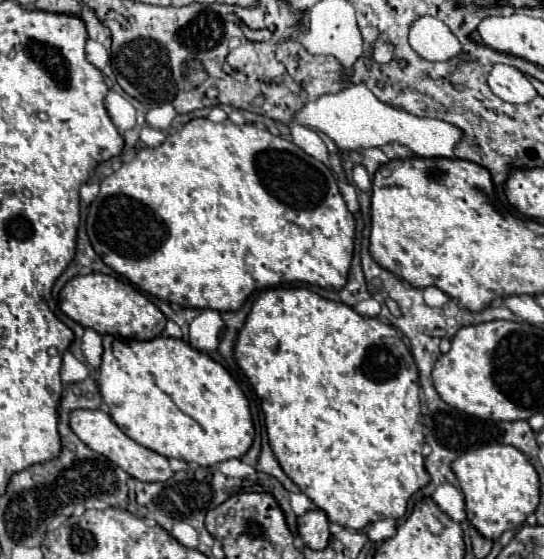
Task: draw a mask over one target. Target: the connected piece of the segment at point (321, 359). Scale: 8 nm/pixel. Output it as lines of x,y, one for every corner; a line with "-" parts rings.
275,287
275,289
261,291
259,297
255,299
255,303
245,319
245,325
237,335
233,353
235,353
239,367
243,369
243,373
247,375
255,393
261,399
269,445
271,445
281,469
321,511
325,511
329,521
339,523
341,527
363,529
365,525
375,523
379,519
387,519
387,517
399,519
405,515
409,497
429,483
429,475
425,475
425,465
423,465
423,455
421,455
425,437
423,437
421,411
419,411
419,371
415,367
415,361
413,361
407,345
399,337
397,329
393,329
387,323
381,323
379,319
363,317
341,301
323,299
305,287

